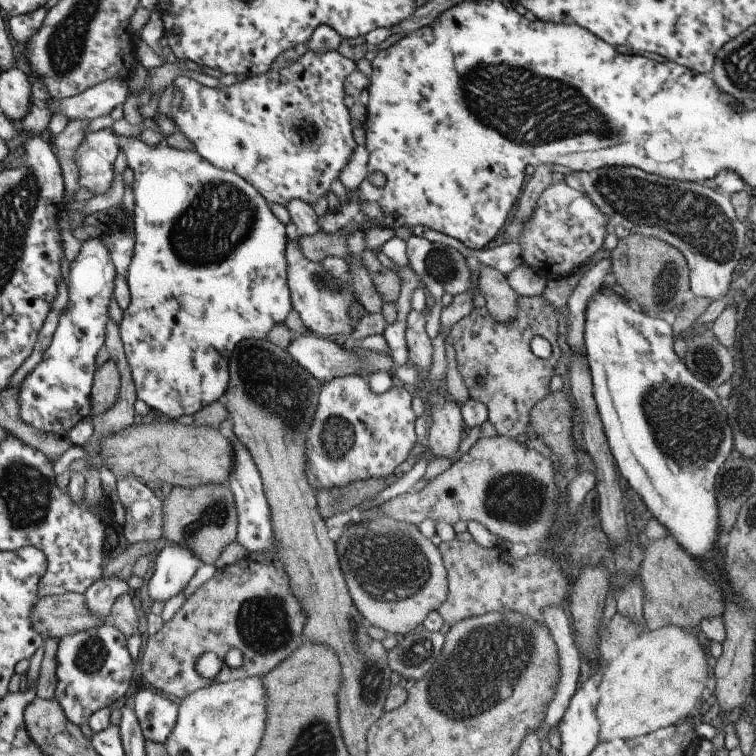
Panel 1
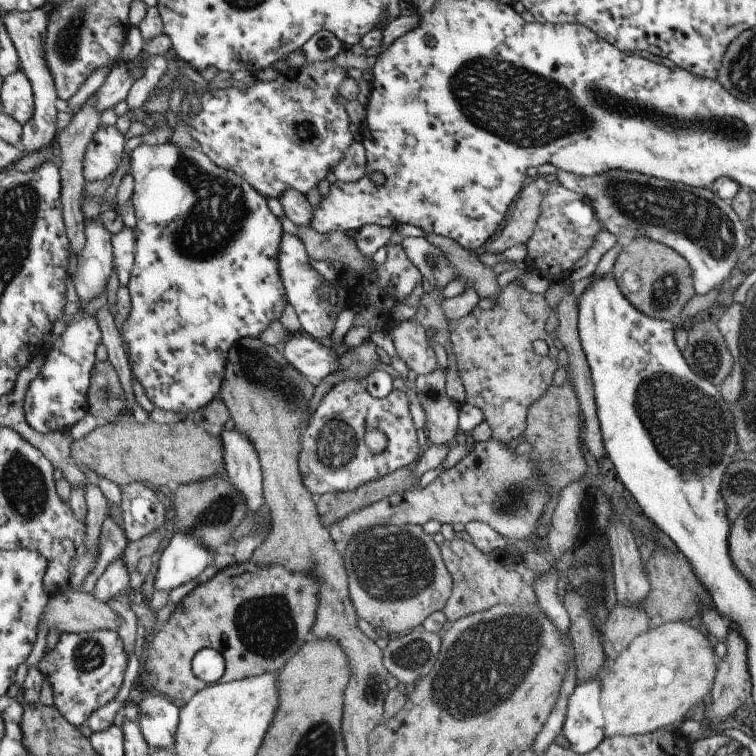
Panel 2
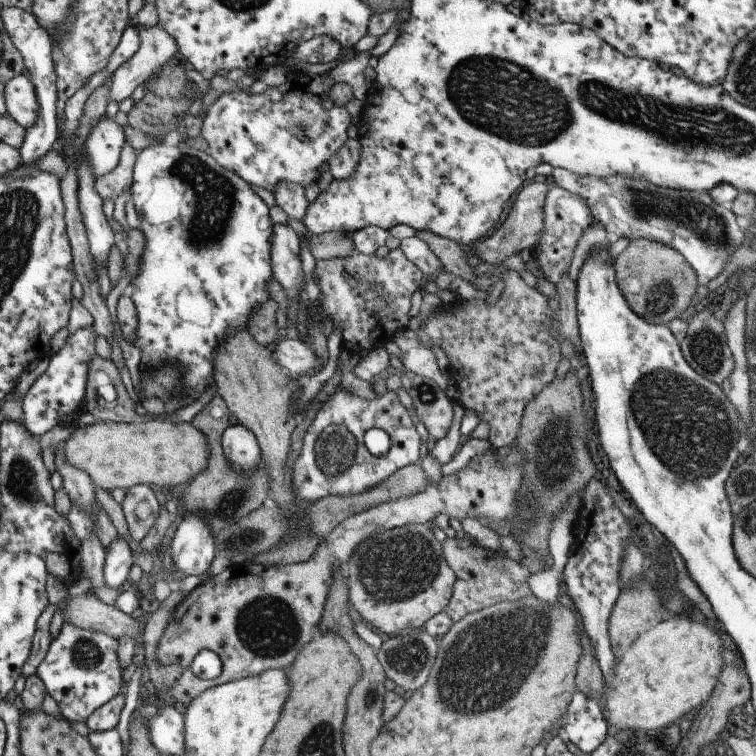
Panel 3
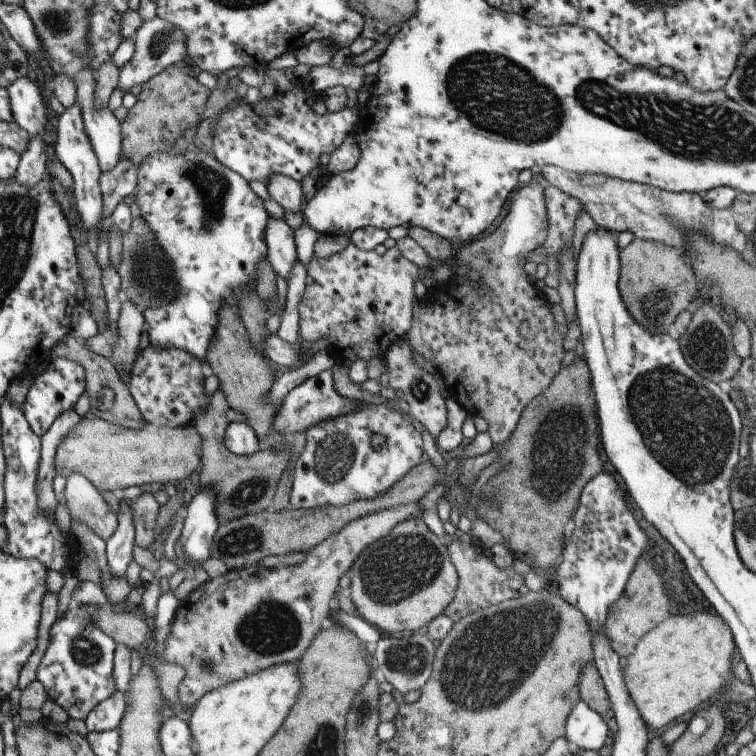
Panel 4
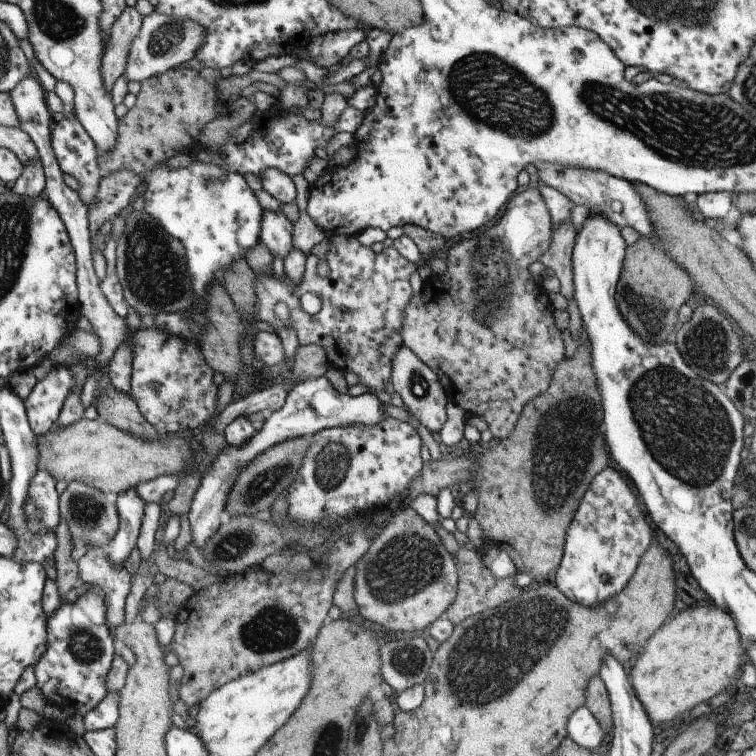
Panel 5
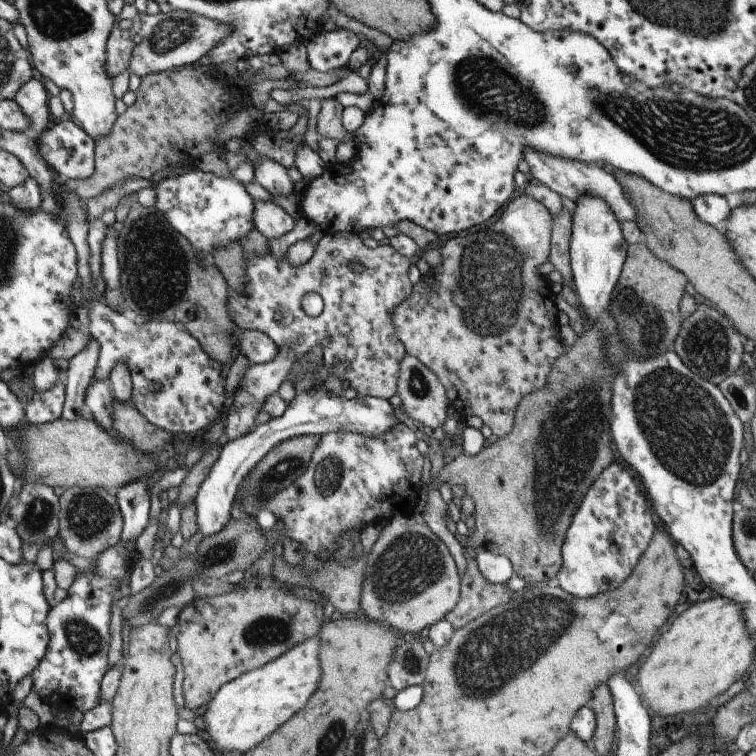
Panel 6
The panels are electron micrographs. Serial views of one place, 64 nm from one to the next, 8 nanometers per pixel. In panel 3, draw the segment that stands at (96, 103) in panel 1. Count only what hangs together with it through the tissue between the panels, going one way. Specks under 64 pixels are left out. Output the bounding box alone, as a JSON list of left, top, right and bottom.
[109,23,179,103]

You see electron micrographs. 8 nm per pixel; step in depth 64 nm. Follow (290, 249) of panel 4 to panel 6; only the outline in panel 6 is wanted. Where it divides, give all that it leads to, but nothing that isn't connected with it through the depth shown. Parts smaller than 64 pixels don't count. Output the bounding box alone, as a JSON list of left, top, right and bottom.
[253,200,294,238]

